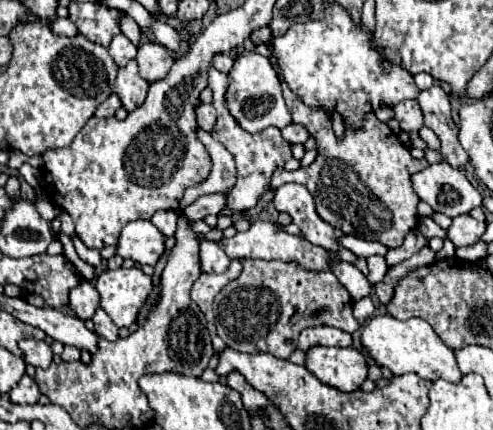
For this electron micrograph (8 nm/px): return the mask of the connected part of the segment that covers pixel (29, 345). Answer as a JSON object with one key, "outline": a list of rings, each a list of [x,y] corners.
{"outline":[[[21,339],[19,341],[19,349],[23,351],[23,359],[33,365],[33,367],[41,367],[47,369],[51,363],[51,347],[45,341],[37,341],[37,339]]]}

